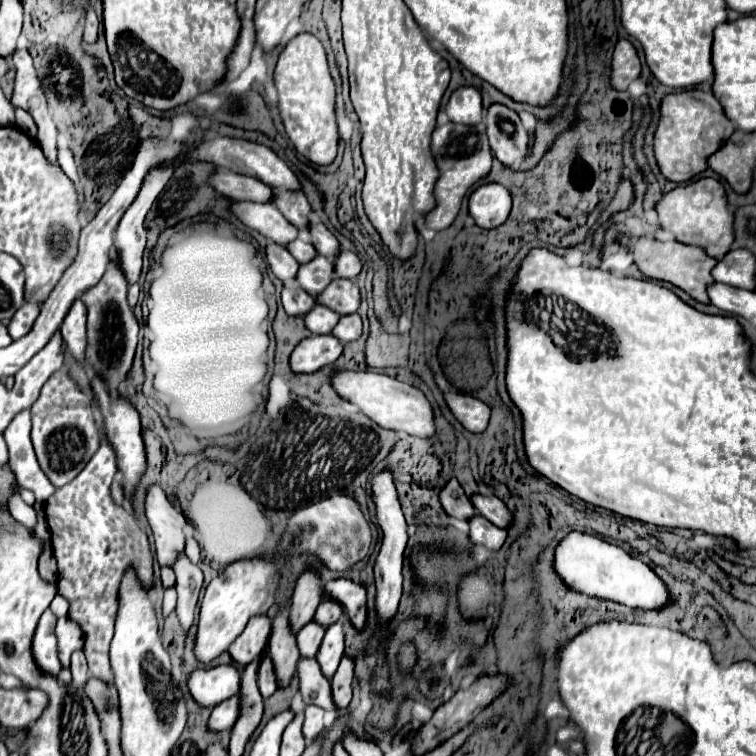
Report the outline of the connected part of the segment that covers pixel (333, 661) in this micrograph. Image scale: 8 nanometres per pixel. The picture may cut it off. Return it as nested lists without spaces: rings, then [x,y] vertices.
[[[336,622],[336,624],[328,626],[326,636],[322,640],[322,646],[316,654],[316,660],[318,660],[322,672],[326,674],[328,680],[334,676],[342,656],[344,656],[344,628],[340,622]]]

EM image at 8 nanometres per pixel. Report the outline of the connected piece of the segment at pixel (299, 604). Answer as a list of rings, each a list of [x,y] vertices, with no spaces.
[[[312,568],[304,570],[296,582],[292,608],[290,608],[290,622],[294,630],[300,630],[304,624],[308,624],[314,618],[314,612],[318,604],[322,602],[322,580],[320,574]]]

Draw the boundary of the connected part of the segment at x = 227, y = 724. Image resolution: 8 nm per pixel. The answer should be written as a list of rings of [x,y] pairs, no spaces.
[[[232,696],[224,702],[220,702],[218,706],[212,708],[212,714],[210,714],[210,720],[208,720],[208,728],[214,730],[214,732],[224,732],[228,728],[232,728],[238,720],[238,712],[240,712],[240,696]]]

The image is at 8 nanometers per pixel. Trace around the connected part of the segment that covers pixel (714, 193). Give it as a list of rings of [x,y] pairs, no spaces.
[[[698,178],[686,186],[678,186],[668,194],[664,194],[662,200],[656,204],[656,212],[658,212],[660,226],[672,232],[672,236],[678,242],[700,246],[704,252],[708,252],[708,256],[720,258],[730,250],[730,244],[734,240],[732,212],[726,208],[726,204],[728,202],[726,202],[724,186],[718,180]]]

